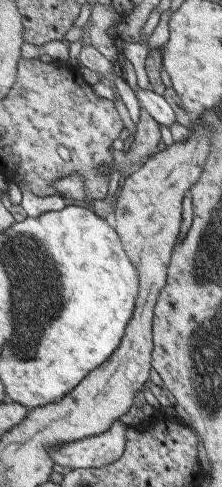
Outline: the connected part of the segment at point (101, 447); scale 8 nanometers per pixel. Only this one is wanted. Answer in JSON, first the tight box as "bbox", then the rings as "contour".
{"bbox":[50,421,126,469],"contour":[[[115,421],[109,430],[101,434],[61,444],[50,453],[55,464],[63,467],[98,469],[123,454],[123,442],[126,442],[125,426],[120,421]]]}

